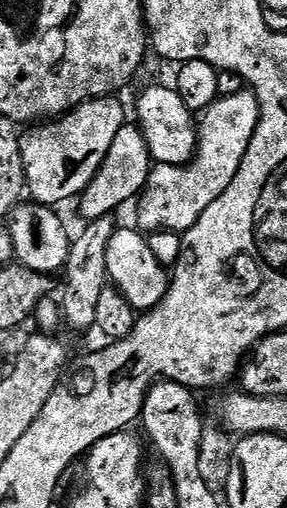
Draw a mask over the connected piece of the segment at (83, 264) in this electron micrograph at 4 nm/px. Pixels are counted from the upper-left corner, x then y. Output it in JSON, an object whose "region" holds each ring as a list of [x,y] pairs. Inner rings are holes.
{"region":[[[105,216],[90,220],[83,233],[72,242],[69,257],[66,263],[65,287],[63,299],[61,298],[61,312],[66,324],[81,331],[93,329],[96,324],[97,306],[101,294],[109,283],[109,270],[107,269],[107,245],[117,228],[114,216]]]}

